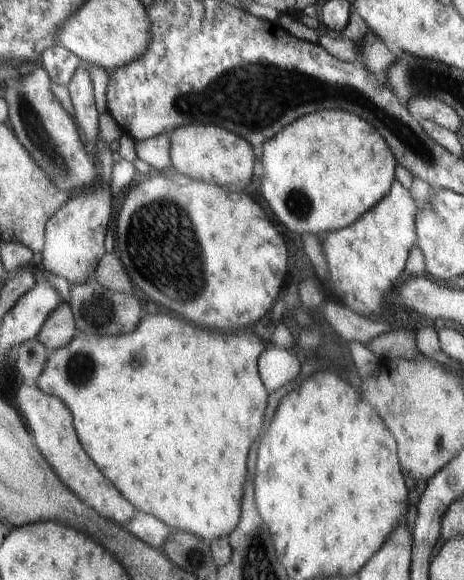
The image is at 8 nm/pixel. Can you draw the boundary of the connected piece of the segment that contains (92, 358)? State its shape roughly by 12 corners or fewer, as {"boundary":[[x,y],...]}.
{"boundary":[[149,313],[36,384],[138,510],[241,522],[253,334]]}

